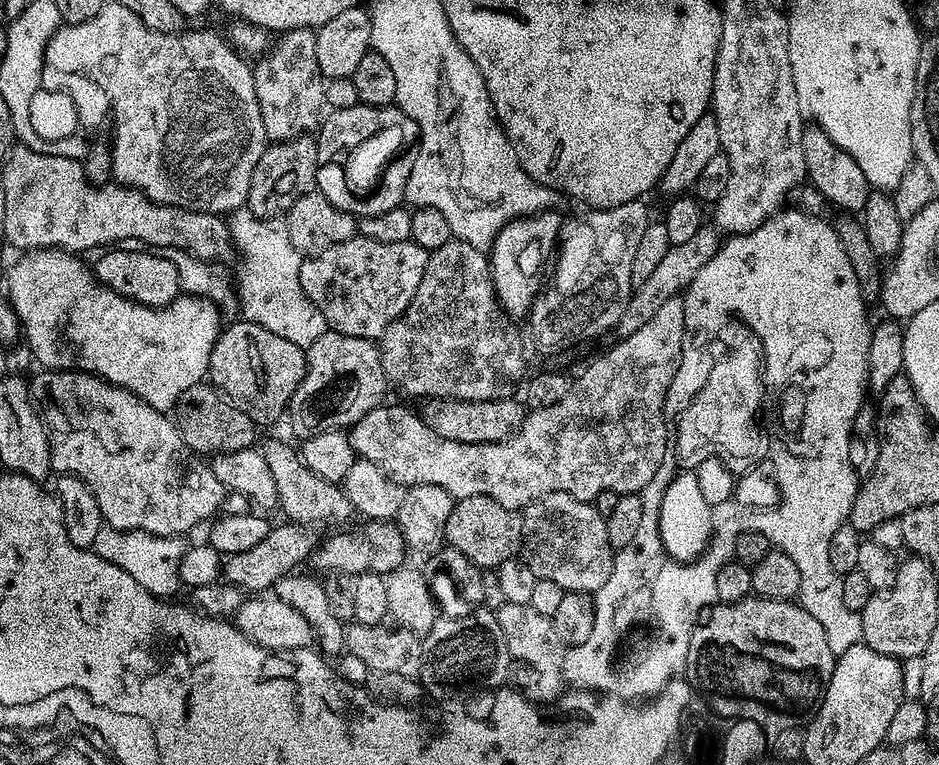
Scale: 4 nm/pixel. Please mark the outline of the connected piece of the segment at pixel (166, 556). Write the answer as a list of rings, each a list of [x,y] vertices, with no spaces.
[[[102,526],[92,550],[128,574],[146,591],[157,598],[170,598],[180,588],[179,568],[187,548],[183,537],[154,536],[146,531],[122,531]]]

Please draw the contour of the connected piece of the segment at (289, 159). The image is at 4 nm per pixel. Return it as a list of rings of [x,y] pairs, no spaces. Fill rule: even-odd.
[[[297,137],[295,140],[277,141],[267,145],[251,175],[248,191],[247,211],[256,217],[277,219],[285,215],[290,206],[317,189],[317,148],[316,142],[309,137]]]

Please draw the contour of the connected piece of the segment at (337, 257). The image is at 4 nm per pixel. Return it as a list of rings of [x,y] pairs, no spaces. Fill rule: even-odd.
[[[353,234],[346,242],[338,242],[322,250],[317,256],[309,256],[300,261],[300,277],[302,290],[306,298],[325,316],[327,327],[333,332],[341,332],[354,338],[379,341],[384,331],[410,306],[414,294],[418,290],[418,282],[422,282],[422,274],[428,265],[429,252],[418,246],[412,239],[406,242],[374,242],[374,238],[366,238]]]

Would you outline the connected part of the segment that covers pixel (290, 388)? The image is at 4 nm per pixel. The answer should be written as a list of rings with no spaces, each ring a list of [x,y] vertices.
[[[240,318],[232,323],[236,322],[229,328],[227,325],[216,339],[208,376],[242,414],[249,416],[257,426],[264,426],[267,420],[276,420],[287,413],[294,390],[298,390],[308,371],[308,357],[305,349],[254,322]]]

